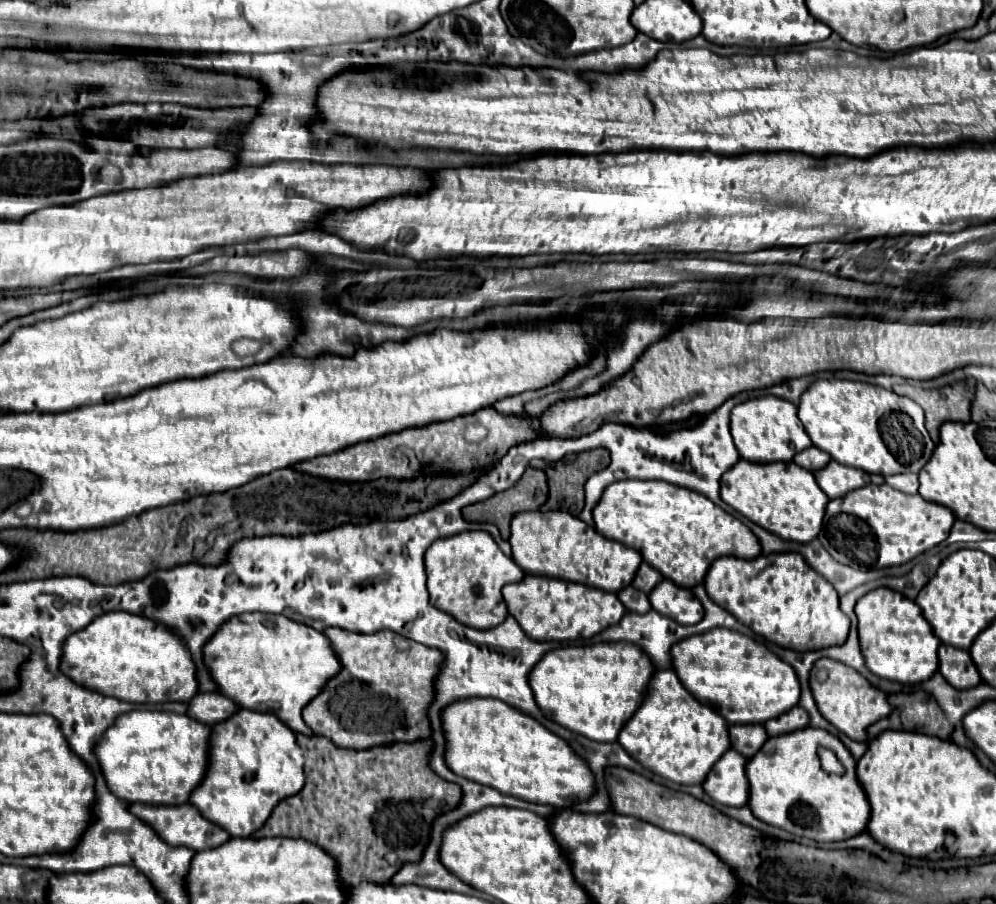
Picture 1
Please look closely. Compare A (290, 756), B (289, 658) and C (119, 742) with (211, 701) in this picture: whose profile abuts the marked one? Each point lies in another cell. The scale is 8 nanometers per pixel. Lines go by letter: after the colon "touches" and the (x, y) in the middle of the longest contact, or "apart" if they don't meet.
A: touches (225, 718)
B: touches (229, 699)
C: touches (197, 720)

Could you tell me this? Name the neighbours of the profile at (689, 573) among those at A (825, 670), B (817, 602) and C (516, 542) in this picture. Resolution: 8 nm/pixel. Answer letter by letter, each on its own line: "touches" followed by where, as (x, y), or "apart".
A: apart
B: touches (730, 556)
C: touches (619, 542)

